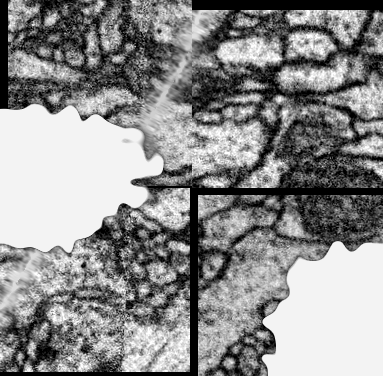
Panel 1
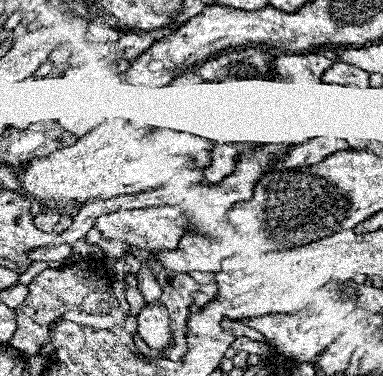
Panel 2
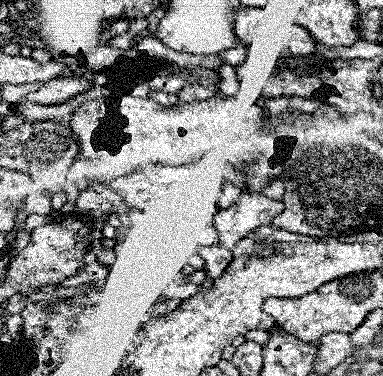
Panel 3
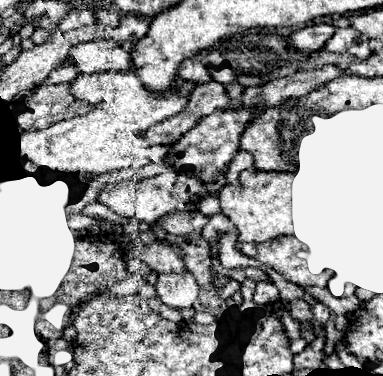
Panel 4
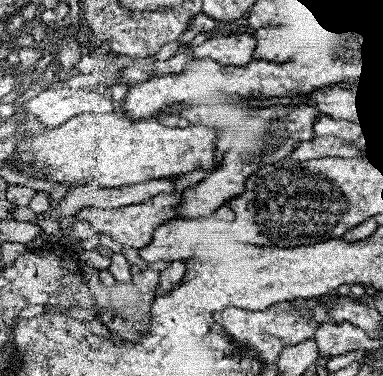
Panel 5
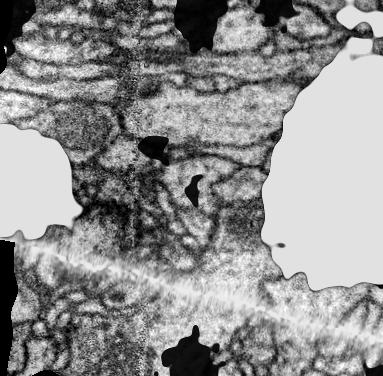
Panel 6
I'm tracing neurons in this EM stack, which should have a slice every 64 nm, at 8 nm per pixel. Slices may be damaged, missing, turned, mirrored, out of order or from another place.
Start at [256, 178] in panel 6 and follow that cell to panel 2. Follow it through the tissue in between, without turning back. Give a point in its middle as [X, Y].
[198, 253]

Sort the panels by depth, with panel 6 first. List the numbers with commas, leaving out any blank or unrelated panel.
6, 3, 1, 5, 2, 4

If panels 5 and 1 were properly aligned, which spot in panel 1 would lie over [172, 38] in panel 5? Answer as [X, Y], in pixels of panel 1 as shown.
[207, 34]

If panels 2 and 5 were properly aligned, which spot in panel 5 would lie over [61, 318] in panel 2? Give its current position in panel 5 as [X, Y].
[28, 314]

